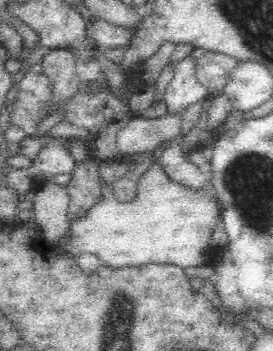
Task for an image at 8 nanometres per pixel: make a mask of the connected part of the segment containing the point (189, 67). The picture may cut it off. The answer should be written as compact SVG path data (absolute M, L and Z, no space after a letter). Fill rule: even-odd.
M187 57L180 61L174 68L174 76L170 78L163 96L164 106L166 106L165 116L181 116L192 104L201 103L206 98L208 98L208 89L198 81L195 60Z

